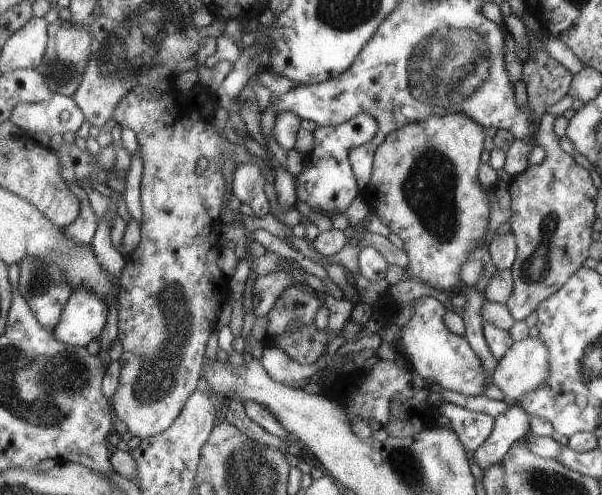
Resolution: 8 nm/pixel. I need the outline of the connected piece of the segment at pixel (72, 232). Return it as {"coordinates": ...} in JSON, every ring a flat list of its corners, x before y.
{"coordinates":[[73,184,73,190,77,190,80,214,75,221,60,228,60,230,65,238,72,240,76,245,90,246,98,220,89,207,89,201,84,190,77,184]]}

